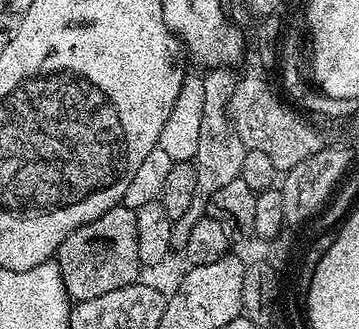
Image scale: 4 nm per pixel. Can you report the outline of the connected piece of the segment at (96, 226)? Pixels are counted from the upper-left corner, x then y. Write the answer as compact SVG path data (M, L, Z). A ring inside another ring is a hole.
M124 204L114 206L110 211L98 215L90 223L75 229L60 245L54 260L61 268L62 281L73 302L86 299L98 299L98 295L107 295L110 291L118 291L118 287L137 284L141 280L142 266L138 259L138 219L136 210L128 209Z

